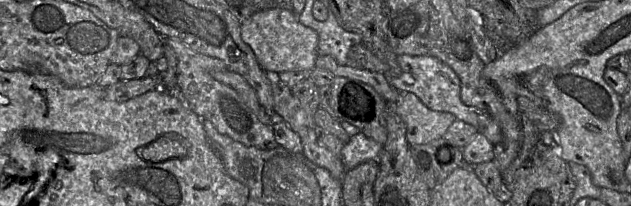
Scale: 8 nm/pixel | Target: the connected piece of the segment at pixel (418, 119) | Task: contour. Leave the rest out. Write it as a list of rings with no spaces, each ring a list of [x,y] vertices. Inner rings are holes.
[[[400,92],[393,110],[406,125],[406,138],[410,146],[427,144],[443,137],[456,120],[449,112],[431,110],[412,92]]]

